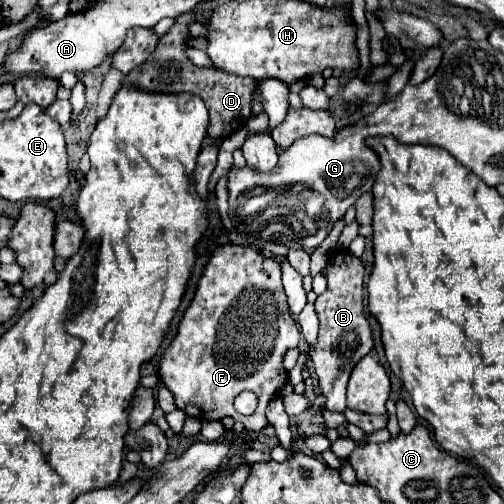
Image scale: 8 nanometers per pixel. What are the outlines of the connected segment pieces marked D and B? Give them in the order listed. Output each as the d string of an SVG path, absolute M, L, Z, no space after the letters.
M180 15L176 19L176 23L168 29L168 33L164 37L160 37L160 43L156 47L156 51L150 55L150 59L132 69L126 79L124 79L124 87L136 87L142 89L146 93L190 93L190 95L198 95L206 109L210 111L210 127L208 127L208 135L212 139L226 139L232 133L236 133L238 129L242 129L252 113L252 93L256 89L256 81L248 79L248 77L236 77L236 75L228 75L216 69L202 69L196 67L188 57L186 57L186 37L188 37L188 23L192 21L192 15Z
M336 249L330 255L330 261L324 269L328 277L328 289L318 295L314 307L320 321L320 335L318 343L310 349L310 359L314 363L320 391L326 397L324 409L342 413L346 409L346 383L350 377L352 367L372 351L372 329L368 325L368 319L364 315L364 265L358 257L350 255L348 251Z

